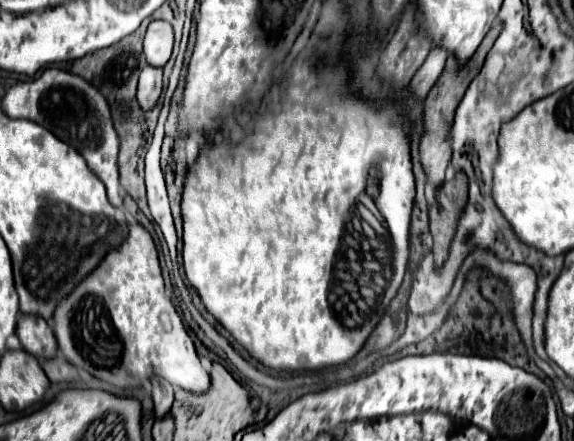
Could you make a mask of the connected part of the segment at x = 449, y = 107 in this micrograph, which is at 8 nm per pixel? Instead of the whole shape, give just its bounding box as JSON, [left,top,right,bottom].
[420,23,502,189]

